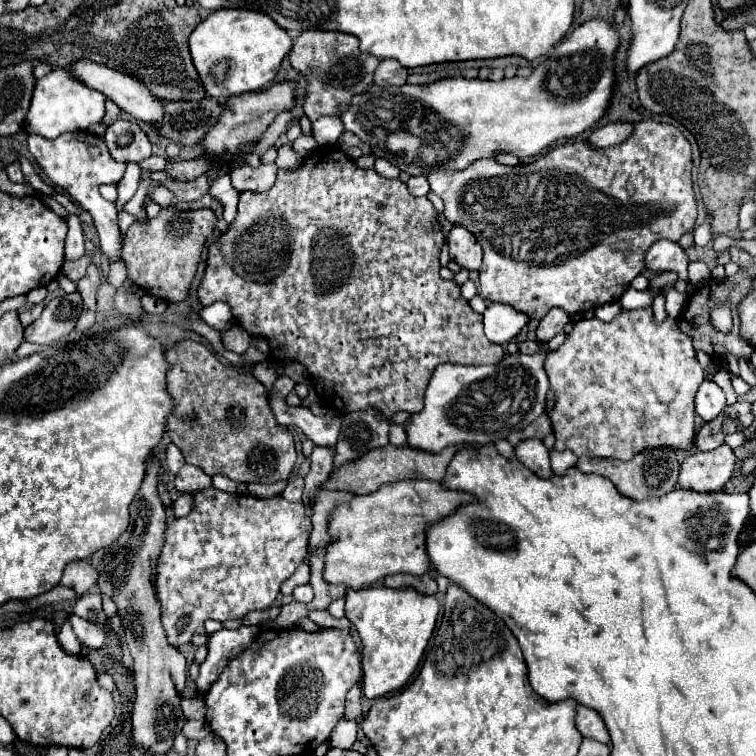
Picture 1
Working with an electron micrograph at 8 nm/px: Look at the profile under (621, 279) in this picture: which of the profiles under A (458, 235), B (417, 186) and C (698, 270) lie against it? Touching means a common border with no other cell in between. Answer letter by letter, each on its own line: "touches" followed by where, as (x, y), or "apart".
A: touches (476, 240)
B: touches (428, 182)
C: apart

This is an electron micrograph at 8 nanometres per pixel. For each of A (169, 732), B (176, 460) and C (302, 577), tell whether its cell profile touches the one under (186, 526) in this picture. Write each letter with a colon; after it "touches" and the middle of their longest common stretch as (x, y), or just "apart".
A: touches (156, 591)
B: apart
C: touches (291, 574)

